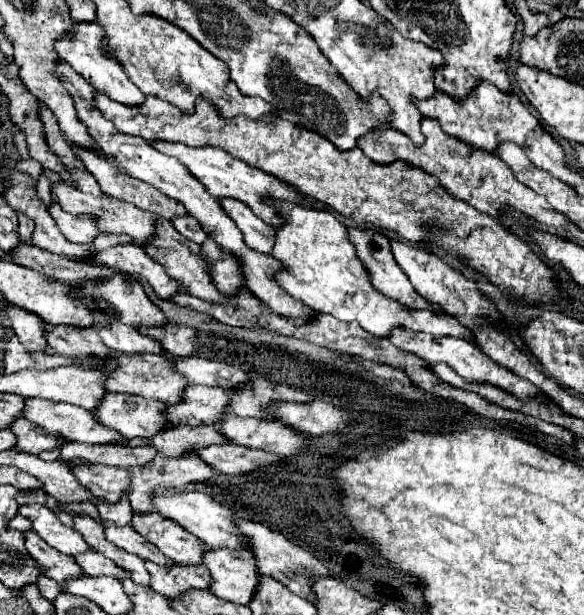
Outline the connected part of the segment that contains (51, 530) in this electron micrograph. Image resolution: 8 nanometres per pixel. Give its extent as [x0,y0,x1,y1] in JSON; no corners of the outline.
[18,504,88,556]

